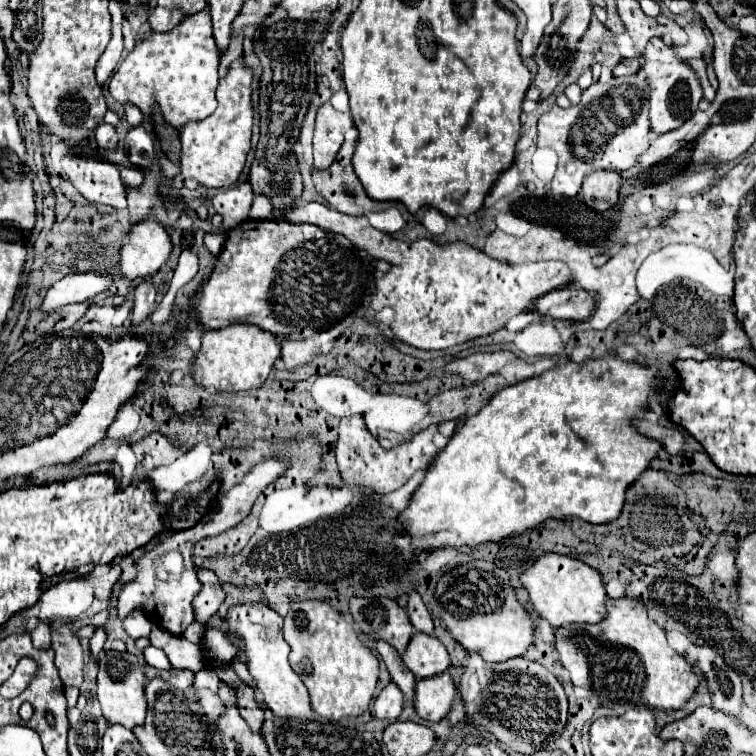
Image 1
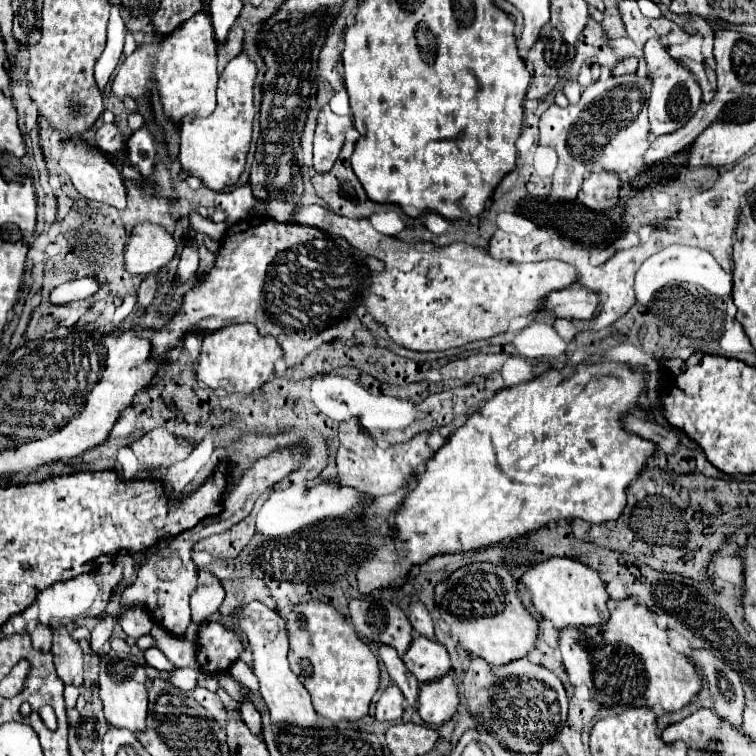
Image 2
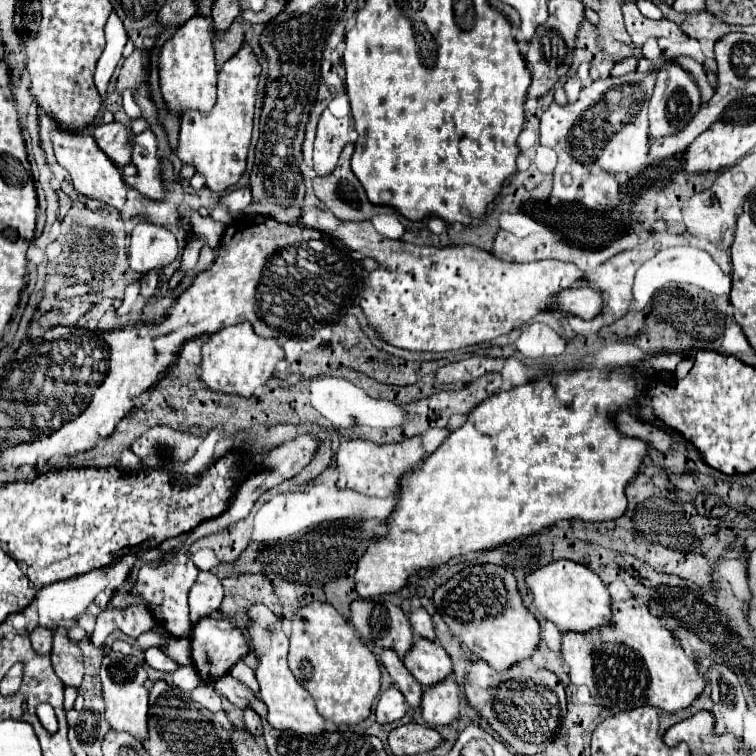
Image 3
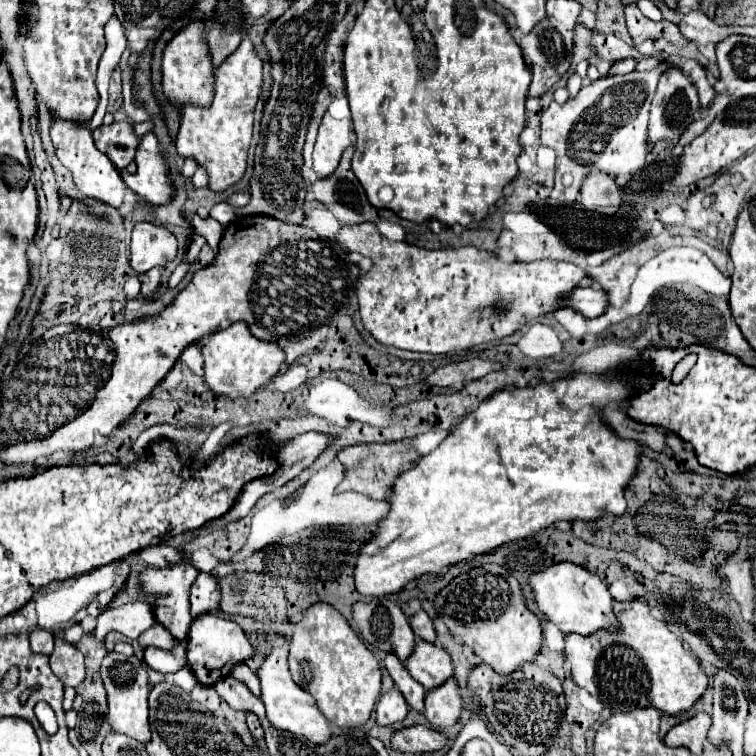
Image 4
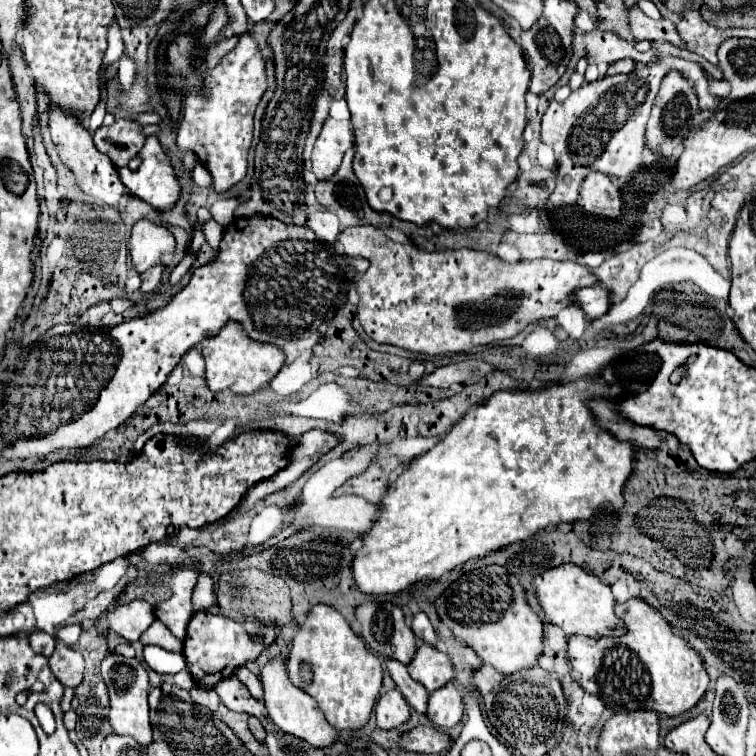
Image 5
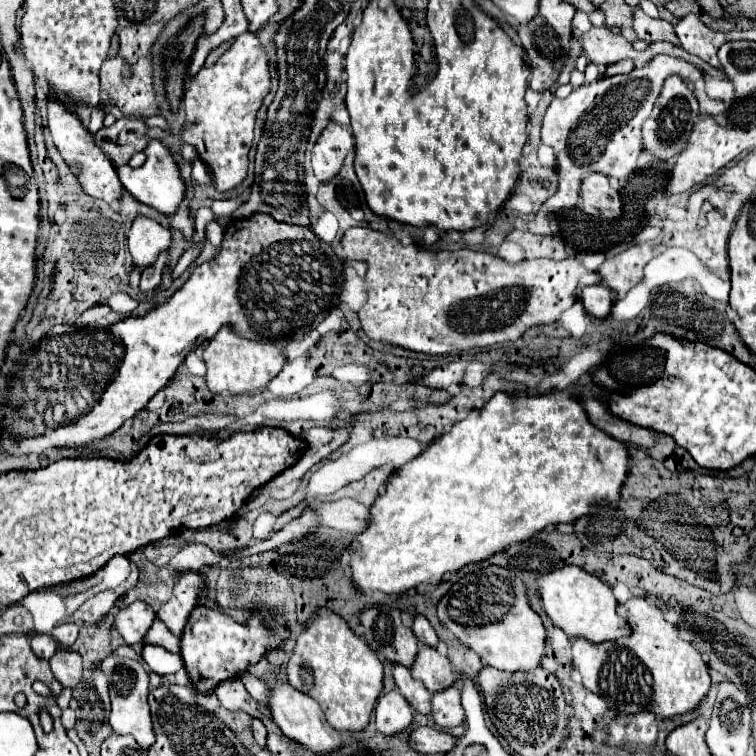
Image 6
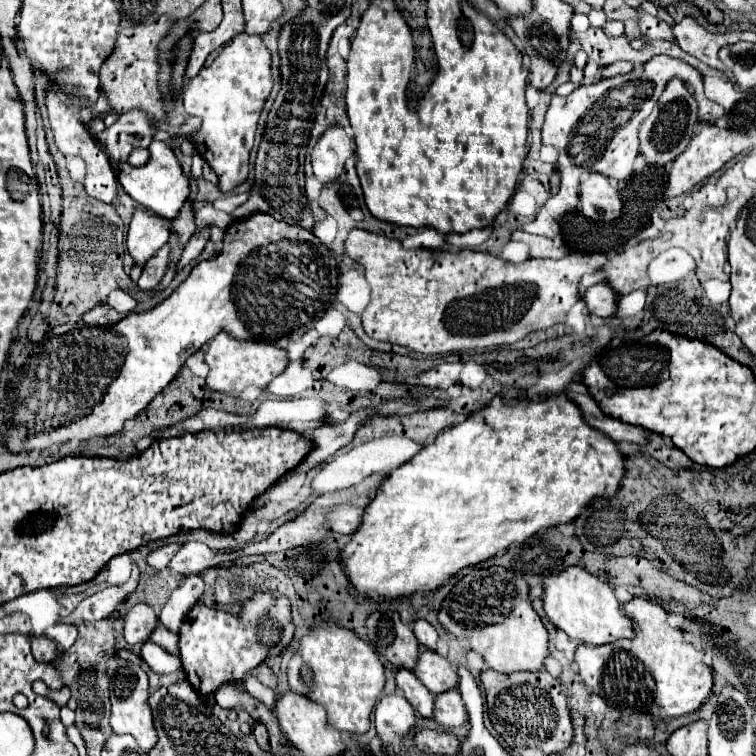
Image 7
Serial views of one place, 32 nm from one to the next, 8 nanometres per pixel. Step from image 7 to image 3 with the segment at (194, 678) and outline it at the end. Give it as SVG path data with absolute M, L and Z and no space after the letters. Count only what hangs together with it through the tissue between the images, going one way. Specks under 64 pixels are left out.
M200 618L194 626L192 626L192 634L190 634L190 644L192 644L192 664L196 668L196 672L200 674L202 680L218 680L224 674L230 672L230 668L250 652L250 646L242 634L242 630L238 626L234 626L232 622L226 620L216 620L216 618Z

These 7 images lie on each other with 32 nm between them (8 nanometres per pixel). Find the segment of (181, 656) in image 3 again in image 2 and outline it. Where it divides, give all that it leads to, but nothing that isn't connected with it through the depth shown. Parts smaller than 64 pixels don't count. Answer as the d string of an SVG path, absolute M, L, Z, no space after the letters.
M154 626L150 634L156 638L156 646L168 656L168 660L176 668L182 668L182 666L190 666L190 668L196 668L196 670L200 668L198 662L196 662L194 642L190 642L186 638L172 636L170 632L164 632L164 628L160 628L160 626Z

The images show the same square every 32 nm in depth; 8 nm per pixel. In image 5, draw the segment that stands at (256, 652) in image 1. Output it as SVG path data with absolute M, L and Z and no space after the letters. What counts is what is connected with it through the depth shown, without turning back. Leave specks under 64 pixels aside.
M276 658L270 660L266 664L266 668L260 674L260 680L264 684L264 704L268 708L268 718L286 734L296 736L308 744L312 744L312 748L328 748L332 744L336 744L336 740L340 738L338 732L326 722L324 714L320 712L316 700L302 692L300 688L296 688L290 680L288 680L288 672L286 672L286 664L284 660Z

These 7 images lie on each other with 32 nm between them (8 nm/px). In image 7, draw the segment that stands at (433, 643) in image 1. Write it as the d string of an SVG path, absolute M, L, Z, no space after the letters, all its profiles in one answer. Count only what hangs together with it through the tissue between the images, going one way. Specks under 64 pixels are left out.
M422 650L414 674L432 694L442 694L458 686L460 678L454 672L452 664L432 650Z

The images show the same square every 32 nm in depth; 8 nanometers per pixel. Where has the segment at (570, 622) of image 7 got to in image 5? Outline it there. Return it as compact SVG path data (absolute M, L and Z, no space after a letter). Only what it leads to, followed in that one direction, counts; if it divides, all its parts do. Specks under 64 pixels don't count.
M562 564L536 576L534 584L542 610L546 612L550 622L560 626L568 636L580 634L588 638L604 638L604 636L622 636L626 632L624 622L614 614L616 600L610 588L598 576L586 572L584 568L576 564Z

